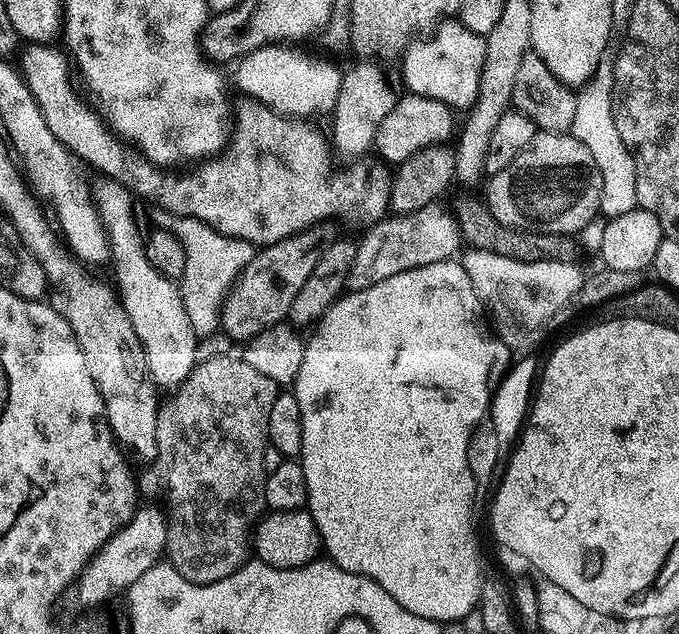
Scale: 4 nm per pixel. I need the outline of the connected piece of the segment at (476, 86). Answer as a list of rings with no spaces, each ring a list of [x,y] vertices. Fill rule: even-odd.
[[[445,19],[431,35],[417,39],[404,53],[404,84],[408,87],[405,89],[414,96],[434,98],[453,110],[467,110],[480,93],[485,62],[485,37],[466,30],[459,19]]]

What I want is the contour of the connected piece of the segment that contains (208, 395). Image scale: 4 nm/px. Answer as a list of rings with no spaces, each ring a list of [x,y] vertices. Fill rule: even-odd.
[[[239,355],[236,356],[212,356],[209,360],[201,359],[193,368],[184,383],[175,391],[172,405],[169,408],[161,407],[156,414],[156,456],[147,465],[144,477],[139,477],[138,484],[148,498],[152,498],[155,492],[168,492],[168,498],[172,502],[172,510],[168,512],[167,546],[165,555],[172,568],[178,570],[187,581],[192,584],[209,584],[220,581],[224,577],[236,571],[240,565],[247,561],[250,552],[250,533],[255,520],[262,512],[262,497],[264,494],[263,454],[269,446],[268,423],[270,422],[270,410],[274,407],[274,398],[278,395],[278,385],[266,374],[254,370]]]

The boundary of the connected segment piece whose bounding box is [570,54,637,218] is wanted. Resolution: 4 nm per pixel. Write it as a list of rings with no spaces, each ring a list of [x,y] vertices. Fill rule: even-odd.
[[[604,55],[598,62],[594,74],[587,84],[576,92],[576,110],[570,135],[594,158],[594,166],[598,166],[598,174],[602,174],[602,194],[600,195],[600,212],[611,218],[618,214],[626,214],[637,207],[636,202],[636,163],[632,152],[622,142],[622,134],[618,134],[618,126],[614,124],[612,109],[612,91],[614,90],[615,63],[611,55]]]

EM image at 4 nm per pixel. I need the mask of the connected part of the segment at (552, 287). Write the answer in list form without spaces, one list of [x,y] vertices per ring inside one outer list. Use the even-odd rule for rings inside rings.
[[[468,248],[459,261],[466,270],[466,278],[470,278],[470,286],[474,286],[478,294],[483,311],[490,317],[491,327],[501,342],[509,346],[522,343],[555,312],[571,305],[585,278],[576,262],[522,262],[518,258],[502,258],[502,254],[490,254],[477,248]]]

